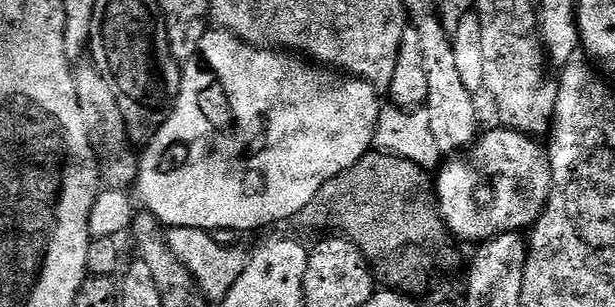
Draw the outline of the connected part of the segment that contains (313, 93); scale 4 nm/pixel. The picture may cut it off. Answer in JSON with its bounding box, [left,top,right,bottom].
[135,30,381,232]

